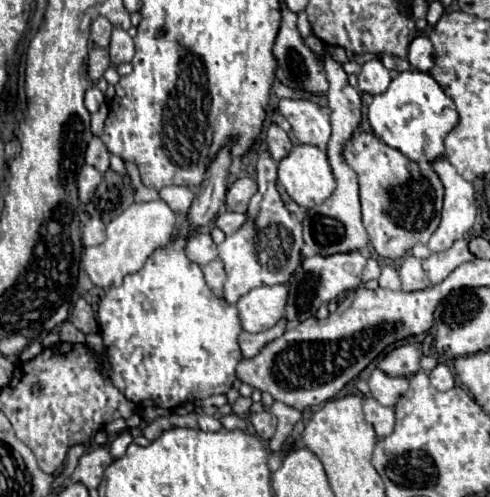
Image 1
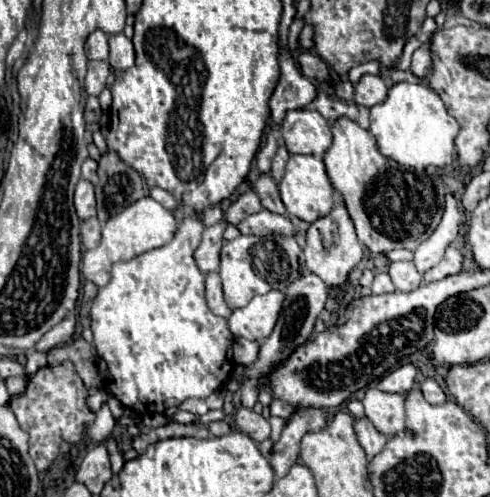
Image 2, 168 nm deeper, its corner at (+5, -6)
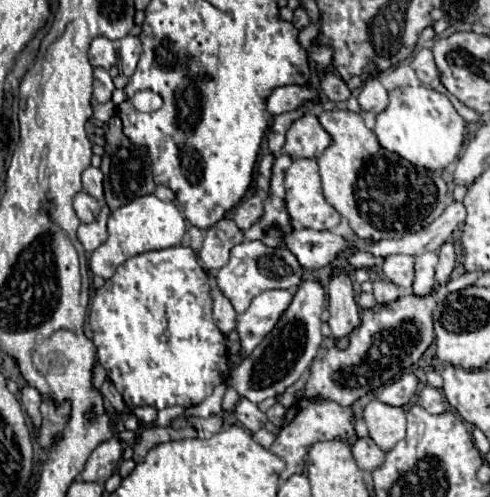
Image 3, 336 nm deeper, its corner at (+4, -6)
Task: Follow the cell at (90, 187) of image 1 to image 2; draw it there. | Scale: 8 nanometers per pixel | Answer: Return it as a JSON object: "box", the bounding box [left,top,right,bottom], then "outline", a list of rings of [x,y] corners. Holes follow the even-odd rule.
{"box":[75,179,97,219],"outline":[[[81,179],[77,183],[77,189],[75,189],[75,209],[77,209],[79,219],[89,219],[89,217],[93,217],[97,213],[93,185],[87,179]]]}

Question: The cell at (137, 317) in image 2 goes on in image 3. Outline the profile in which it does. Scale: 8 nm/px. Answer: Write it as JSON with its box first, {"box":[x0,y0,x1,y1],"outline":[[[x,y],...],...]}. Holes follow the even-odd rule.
{"box":[90,243,230,409],"outline":[[[184,243],[126,259],[116,269],[114,277],[94,293],[90,305],[90,327],[98,361],[128,405],[150,405],[154,409],[198,405],[212,395],[214,387],[224,383],[230,373],[226,337],[212,319],[208,275],[200,267],[198,255]]]}

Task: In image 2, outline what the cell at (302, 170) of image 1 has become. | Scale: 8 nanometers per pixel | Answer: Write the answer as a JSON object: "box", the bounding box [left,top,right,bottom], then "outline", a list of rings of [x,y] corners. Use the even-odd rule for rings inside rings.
{"box":[279,155,335,223],"outline":[[[291,155],[289,157],[283,181],[279,183],[279,193],[281,193],[287,213],[305,223],[313,223],[315,219],[329,215],[329,211],[333,209],[333,203],[335,203],[333,187],[325,173],[325,165],[321,159],[317,159],[313,155]]]}

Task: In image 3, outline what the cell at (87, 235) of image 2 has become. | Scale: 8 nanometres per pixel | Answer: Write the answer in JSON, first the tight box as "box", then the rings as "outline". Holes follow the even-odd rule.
{"box":[78,205,110,253],"outline":[[[104,205],[102,211],[100,211],[100,215],[92,223],[78,227],[78,239],[80,239],[80,243],[84,245],[84,249],[88,253],[92,253],[94,249],[98,249],[104,243],[104,239],[108,237],[106,235],[106,219],[108,219],[108,215],[110,215],[110,211]]]}

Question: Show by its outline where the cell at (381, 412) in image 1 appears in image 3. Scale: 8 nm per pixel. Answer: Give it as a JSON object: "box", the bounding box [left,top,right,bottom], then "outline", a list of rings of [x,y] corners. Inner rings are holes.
{"box":[352,437,384,471],"outline":[[[370,437],[356,439],[352,443],[352,453],[362,471],[372,471],[384,461],[384,451]]]}

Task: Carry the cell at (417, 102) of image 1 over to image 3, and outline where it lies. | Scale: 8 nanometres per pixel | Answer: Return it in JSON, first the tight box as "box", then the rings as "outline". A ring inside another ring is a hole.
{"box":[374,85,464,171],"outline":[[[424,85],[398,87],[390,91],[390,105],[378,113],[374,133],[386,151],[398,153],[416,167],[438,171],[456,161],[464,141],[464,119],[456,113],[448,97],[434,89]]]}

